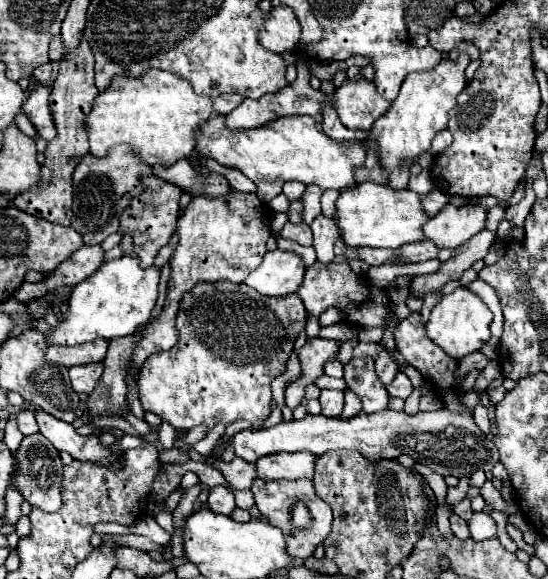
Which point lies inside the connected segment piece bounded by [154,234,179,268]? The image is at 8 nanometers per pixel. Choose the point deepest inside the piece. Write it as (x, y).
(166, 252)

